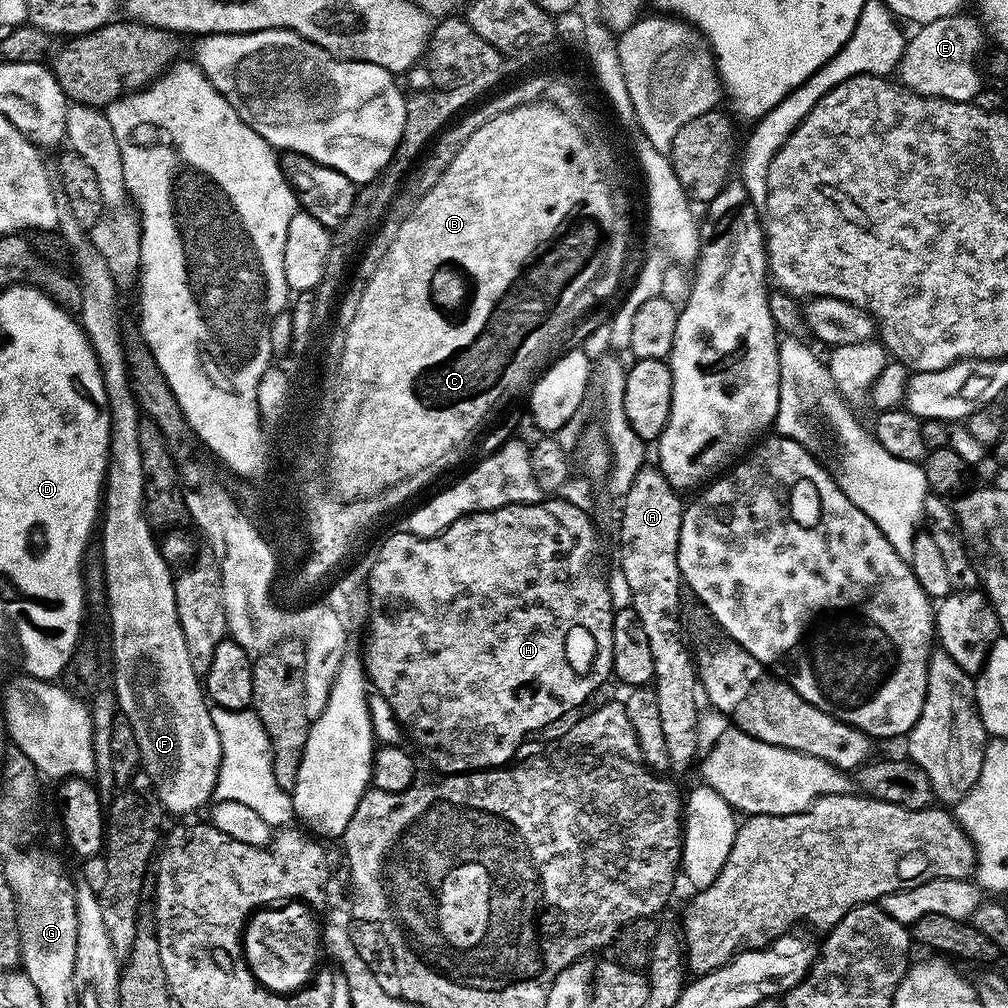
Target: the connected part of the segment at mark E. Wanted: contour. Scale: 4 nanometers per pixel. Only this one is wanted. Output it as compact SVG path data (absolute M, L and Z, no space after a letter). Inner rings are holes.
M964 15L942 17L929 24L919 25L915 29L917 32L907 37L900 59L898 80L908 91L963 104L975 101L982 87L982 68L978 61L982 56L980 51L984 48L986 32L975 15Z

